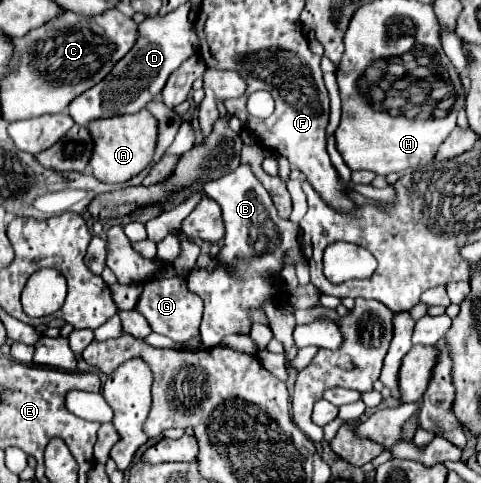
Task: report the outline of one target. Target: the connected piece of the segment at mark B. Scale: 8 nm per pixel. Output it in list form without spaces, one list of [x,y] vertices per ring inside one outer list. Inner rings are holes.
[[[240,165],[236,171],[204,183],[204,191],[222,207],[226,237],[214,271],[192,271],[188,275],[188,289],[204,301],[204,319],[200,325],[202,343],[216,347],[226,335],[248,335],[252,329],[250,311],[262,311],[266,301],[282,297],[278,277],[284,267],[286,251],[300,241],[300,227],[290,219],[280,219],[268,191],[248,165]]]

